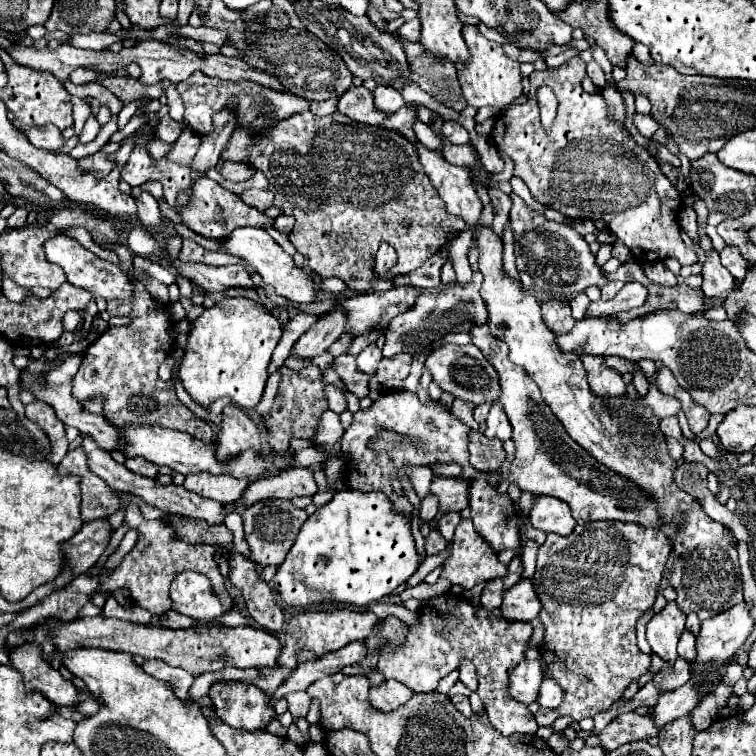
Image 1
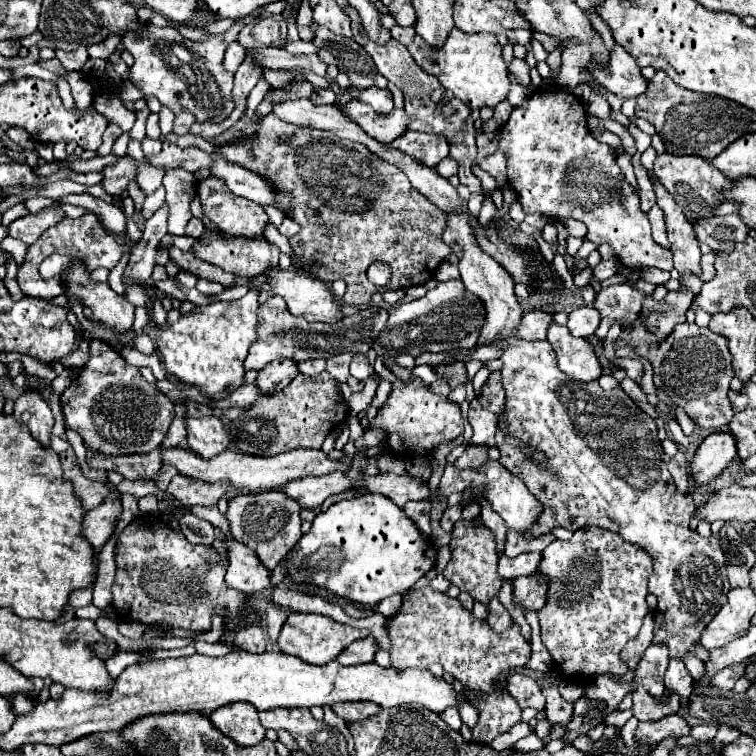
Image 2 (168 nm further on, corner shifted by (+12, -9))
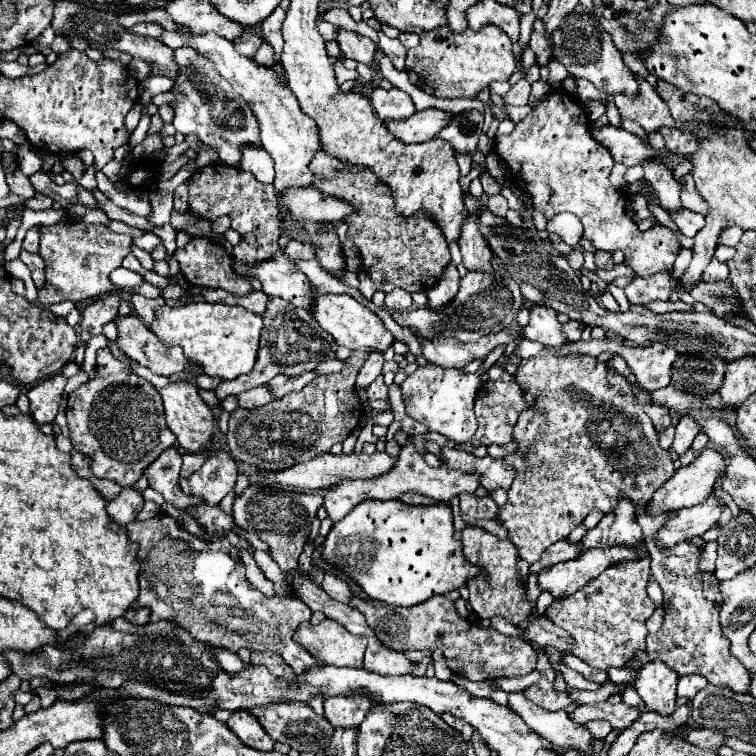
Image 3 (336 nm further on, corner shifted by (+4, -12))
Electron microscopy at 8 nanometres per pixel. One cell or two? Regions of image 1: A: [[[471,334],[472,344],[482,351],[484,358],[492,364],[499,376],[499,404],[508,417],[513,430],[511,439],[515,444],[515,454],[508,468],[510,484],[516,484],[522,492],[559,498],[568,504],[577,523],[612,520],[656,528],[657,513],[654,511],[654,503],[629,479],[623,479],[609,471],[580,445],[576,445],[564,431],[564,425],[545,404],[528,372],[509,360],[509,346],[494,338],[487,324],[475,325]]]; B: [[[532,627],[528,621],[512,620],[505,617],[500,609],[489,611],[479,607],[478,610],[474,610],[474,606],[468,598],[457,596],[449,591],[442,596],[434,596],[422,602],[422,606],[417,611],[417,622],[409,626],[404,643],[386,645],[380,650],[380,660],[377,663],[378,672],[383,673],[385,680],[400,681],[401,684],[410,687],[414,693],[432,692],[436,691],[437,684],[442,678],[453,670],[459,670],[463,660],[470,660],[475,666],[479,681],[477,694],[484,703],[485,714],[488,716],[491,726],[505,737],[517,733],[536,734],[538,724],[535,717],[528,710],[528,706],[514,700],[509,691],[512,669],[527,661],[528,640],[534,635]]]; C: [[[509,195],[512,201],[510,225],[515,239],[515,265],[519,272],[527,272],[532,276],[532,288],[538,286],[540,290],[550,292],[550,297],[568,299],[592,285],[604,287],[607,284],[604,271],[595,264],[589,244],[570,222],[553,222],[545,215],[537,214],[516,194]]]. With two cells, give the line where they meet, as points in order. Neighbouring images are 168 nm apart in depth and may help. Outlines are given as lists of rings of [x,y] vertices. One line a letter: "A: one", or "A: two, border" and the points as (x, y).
A: one
B: one
C: one

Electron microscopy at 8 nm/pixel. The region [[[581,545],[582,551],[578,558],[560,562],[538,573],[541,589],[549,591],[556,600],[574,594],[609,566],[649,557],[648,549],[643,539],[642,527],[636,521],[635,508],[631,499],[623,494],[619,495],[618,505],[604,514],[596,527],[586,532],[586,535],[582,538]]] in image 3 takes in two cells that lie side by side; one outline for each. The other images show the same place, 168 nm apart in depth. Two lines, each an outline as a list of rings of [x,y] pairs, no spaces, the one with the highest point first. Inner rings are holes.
[[[620,494],[618,505],[604,514],[596,527],[582,538],[582,550],[600,547],[633,547],[643,540],[643,530],[636,521],[631,499]]]
[[[644,539],[633,547],[600,547],[587,549],[587,551],[582,550],[578,558],[560,562],[538,573],[539,586],[544,591],[549,591],[552,596],[554,596],[553,598],[560,600],[580,590],[580,588],[588,584],[589,580],[593,580],[596,576],[599,576],[599,574],[604,572],[604,569],[609,568],[609,566],[620,564],[625,561],[641,560],[645,557],[649,557],[649,553]]]

